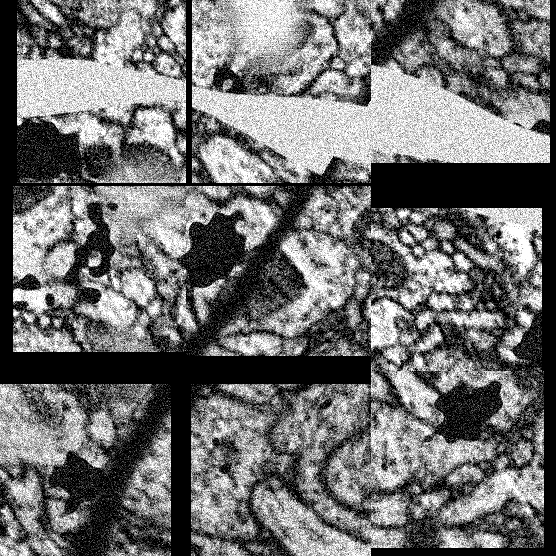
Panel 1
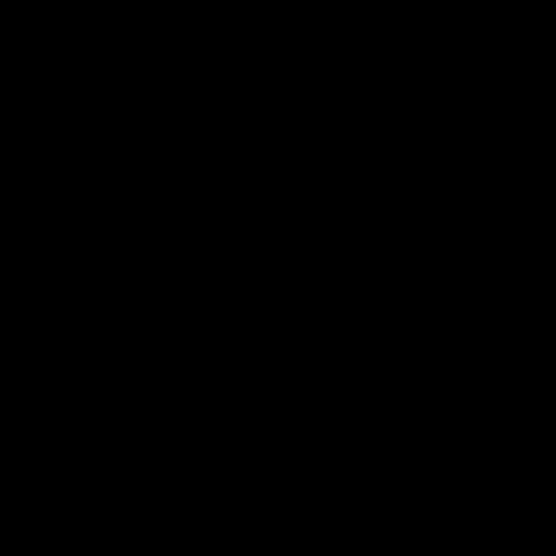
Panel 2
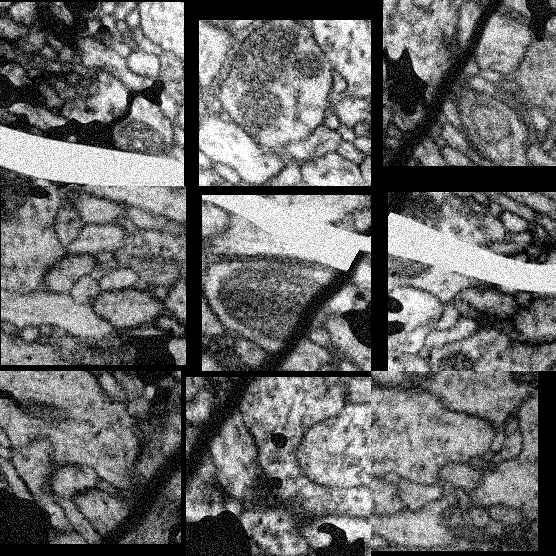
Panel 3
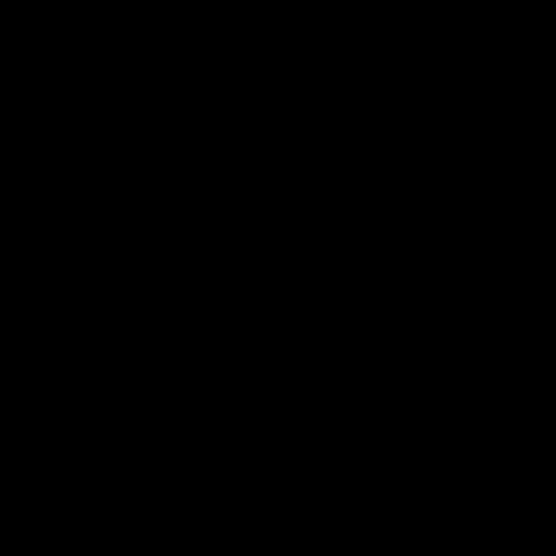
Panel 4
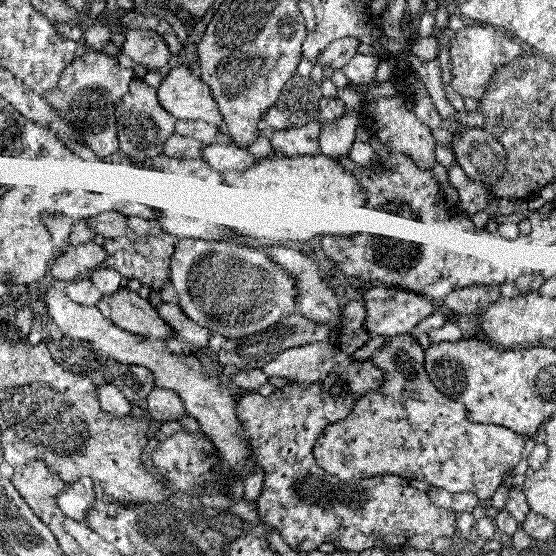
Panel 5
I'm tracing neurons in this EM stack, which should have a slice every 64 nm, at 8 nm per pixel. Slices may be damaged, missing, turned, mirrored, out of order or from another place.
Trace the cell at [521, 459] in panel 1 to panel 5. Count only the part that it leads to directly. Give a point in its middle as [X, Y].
[537, 459]

